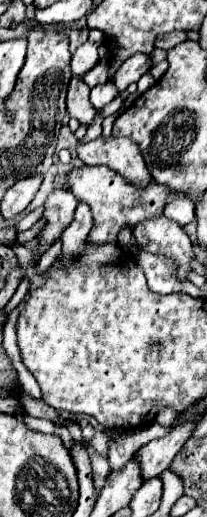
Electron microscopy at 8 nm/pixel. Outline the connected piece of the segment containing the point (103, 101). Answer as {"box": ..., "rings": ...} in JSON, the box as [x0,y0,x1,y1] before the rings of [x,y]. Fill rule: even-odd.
{"box":[90,82,118,110],"rings":[[[106,82],[106,84],[100,84],[100,86],[92,88],[90,100],[92,100],[92,104],[94,104],[96,110],[102,110],[114,96],[118,96],[118,90],[114,88],[112,82]]]}

